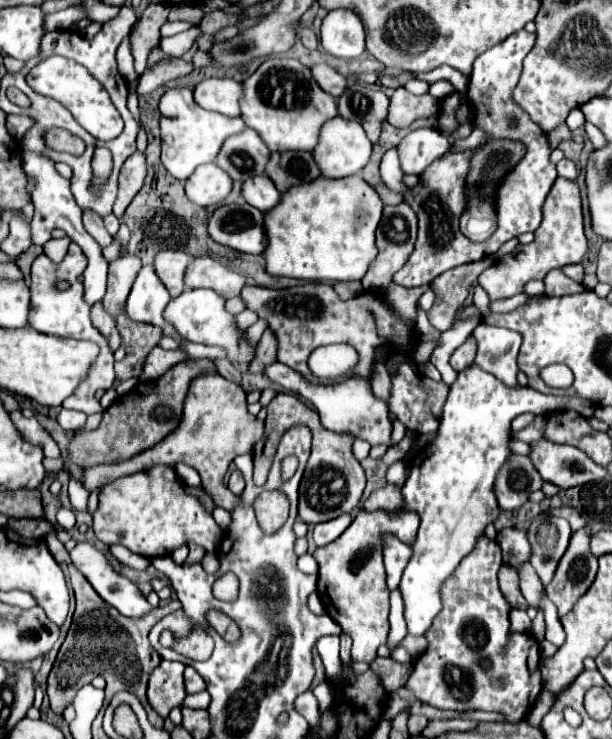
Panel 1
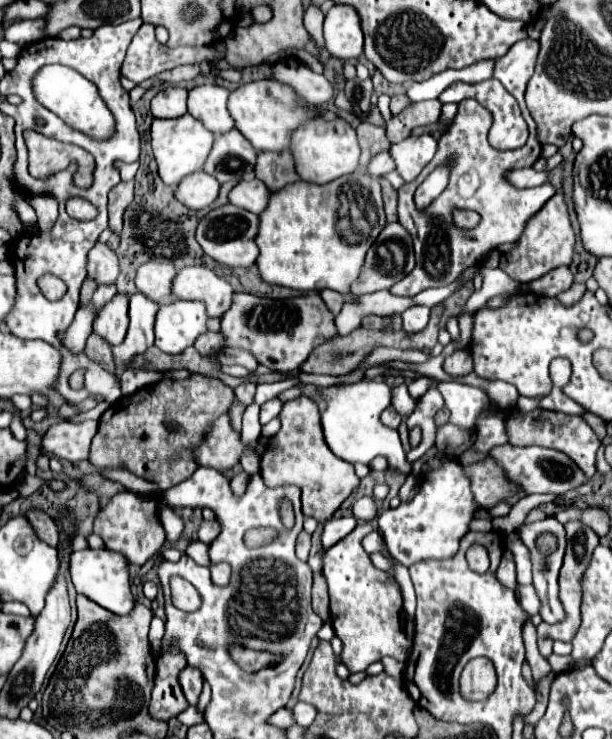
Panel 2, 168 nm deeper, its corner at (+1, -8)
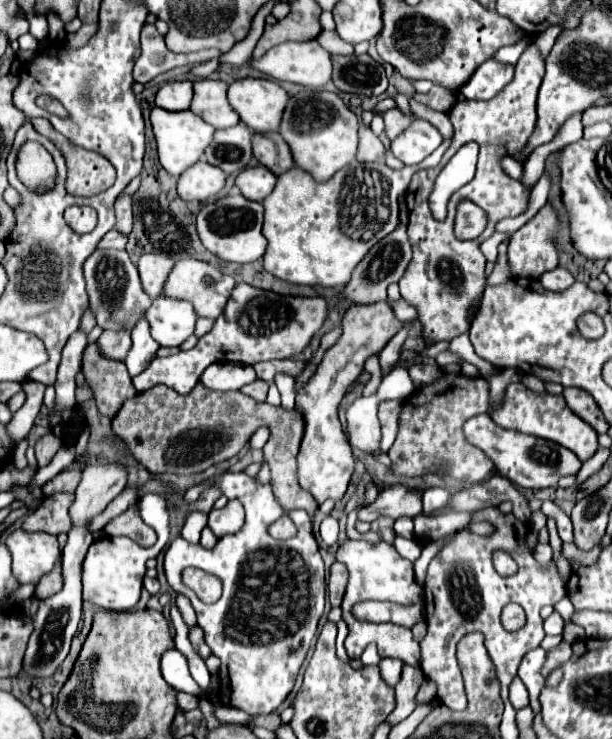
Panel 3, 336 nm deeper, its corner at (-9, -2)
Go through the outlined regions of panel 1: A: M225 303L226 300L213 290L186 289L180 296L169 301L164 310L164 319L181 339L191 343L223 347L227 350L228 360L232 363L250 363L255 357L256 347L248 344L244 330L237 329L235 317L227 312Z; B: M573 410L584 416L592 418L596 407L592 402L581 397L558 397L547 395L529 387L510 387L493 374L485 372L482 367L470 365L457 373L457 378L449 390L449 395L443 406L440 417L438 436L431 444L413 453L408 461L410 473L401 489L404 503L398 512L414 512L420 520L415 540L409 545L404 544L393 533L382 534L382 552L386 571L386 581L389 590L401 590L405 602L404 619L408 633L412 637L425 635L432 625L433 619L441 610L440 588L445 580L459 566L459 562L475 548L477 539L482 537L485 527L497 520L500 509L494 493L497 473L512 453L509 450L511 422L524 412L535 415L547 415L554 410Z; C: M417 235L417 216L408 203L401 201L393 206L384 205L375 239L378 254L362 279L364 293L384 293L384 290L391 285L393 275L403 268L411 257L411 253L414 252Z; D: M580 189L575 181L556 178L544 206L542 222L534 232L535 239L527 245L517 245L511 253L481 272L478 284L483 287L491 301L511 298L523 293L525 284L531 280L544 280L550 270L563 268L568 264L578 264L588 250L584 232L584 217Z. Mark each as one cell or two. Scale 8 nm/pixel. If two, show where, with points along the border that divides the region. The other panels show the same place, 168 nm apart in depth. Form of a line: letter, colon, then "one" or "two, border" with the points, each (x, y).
A: one
B: two, border (410, 545), (411, 556), (404, 566), (399, 580), (399, 588)
C: one
D: one

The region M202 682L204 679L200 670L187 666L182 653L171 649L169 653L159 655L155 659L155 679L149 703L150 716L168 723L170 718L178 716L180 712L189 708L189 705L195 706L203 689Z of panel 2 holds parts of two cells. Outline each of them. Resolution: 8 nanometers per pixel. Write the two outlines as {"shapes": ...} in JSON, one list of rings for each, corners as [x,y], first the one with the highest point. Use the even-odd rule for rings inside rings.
{"shapes":[[[[175,649],[156,657],[154,686],[149,703],[152,718],[168,723],[170,718],[189,708],[179,682],[180,671],[186,665],[185,656]]],[[[186,665],[186,668],[180,671],[179,682],[186,701],[189,705],[195,706],[203,689],[202,682],[204,682],[204,679],[202,673],[200,670]]]]}

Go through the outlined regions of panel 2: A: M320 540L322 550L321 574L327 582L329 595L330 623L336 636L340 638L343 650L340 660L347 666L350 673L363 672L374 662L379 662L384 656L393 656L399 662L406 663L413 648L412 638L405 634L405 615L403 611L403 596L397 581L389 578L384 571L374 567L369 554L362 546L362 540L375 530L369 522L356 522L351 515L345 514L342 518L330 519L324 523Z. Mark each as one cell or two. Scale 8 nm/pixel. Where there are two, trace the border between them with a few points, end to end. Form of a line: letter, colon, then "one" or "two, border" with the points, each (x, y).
A: two, border (356, 522), (346, 535), (333, 545), (323, 549)

